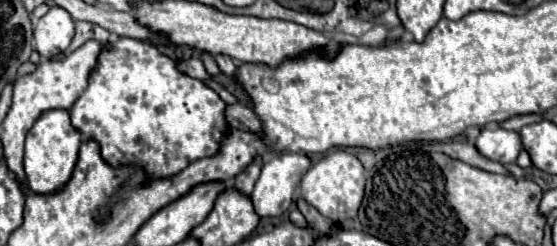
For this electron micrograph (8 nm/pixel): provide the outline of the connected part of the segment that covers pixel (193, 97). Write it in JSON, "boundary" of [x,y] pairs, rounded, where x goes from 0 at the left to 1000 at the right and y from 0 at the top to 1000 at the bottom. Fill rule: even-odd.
{"boundary":[[[212,150],[201,175],[201,207],[187,207],[176,240],[162,337],[147,394],[129,427],[126,467],[140,533],[169,557],[183,598],[190,663],[212,679],[215,663],[259,671],[269,720],[305,720],[334,687],[334,671],[381,638],[395,606],[395,565],[406,549],[402,484],[406,419],[388,370],[370,354],[363,329],[345,321],[316,280],[316,248],[291,224],[280,191],[233,150]]]}

